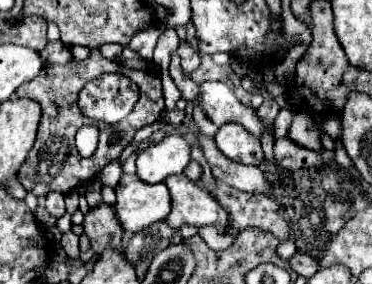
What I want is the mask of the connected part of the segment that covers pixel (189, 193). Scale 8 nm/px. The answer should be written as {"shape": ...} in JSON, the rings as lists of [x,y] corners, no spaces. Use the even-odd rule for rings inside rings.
{"shape":[[[184,174],[170,176],[164,180],[164,184],[168,186],[172,200],[172,212],[166,218],[170,228],[178,230],[184,224],[212,224],[218,232],[224,232],[228,214],[204,188],[198,188]]]}

